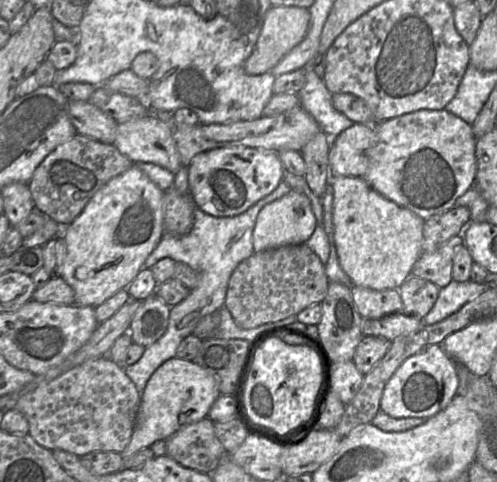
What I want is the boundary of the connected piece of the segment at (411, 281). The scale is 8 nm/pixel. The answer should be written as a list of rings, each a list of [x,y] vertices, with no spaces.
[[[410,275],[398,289],[402,311],[423,319],[433,308],[440,289],[431,281]]]

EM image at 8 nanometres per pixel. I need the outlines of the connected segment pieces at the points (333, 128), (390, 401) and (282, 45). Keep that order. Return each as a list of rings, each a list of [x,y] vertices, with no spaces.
[[[313,60],[301,69],[305,73],[305,84],[298,92],[300,104],[317,121],[321,129],[329,137],[334,137],[352,126],[354,122],[334,108],[332,94],[314,72]]]
[[[432,344],[398,367],[385,385],[380,409],[394,418],[430,418],[448,406],[457,395],[458,386],[456,361],[446,354],[442,344]]]
[[[272,6],[265,14],[257,43],[244,63],[244,71],[249,75],[258,75],[275,67],[280,60],[305,37],[310,22],[307,8],[295,6]]]

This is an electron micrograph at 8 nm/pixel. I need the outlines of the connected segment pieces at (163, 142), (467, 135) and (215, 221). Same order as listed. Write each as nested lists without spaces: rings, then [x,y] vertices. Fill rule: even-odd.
[[[154,114],[119,123],[113,145],[133,163],[154,163],[173,174],[183,166],[170,125]]]
[[[422,109],[373,125],[376,139],[370,151],[369,167],[364,178],[373,189],[387,199],[426,220],[453,208],[455,201],[474,186],[477,162],[476,138],[472,124],[468,124],[446,109]]]
[[[284,168],[283,180],[278,187],[245,212],[234,217],[215,217],[195,207],[194,225],[188,234],[177,236],[167,232],[164,233],[157,246],[146,259],[143,268],[150,269],[159,260],[169,257],[176,262],[183,262],[197,271],[200,274],[200,281],[183,301],[170,308],[168,326],[163,336],[147,346],[142,357],[136,363],[124,368],[124,372],[136,385],[140,395],[158,367],[165,361],[176,357],[178,346],[183,339],[193,333],[198,322],[204,316],[212,314],[225,306],[228,284],[233,271],[240,262],[254,253],[253,231],[259,212],[265,205],[283,197],[291,190],[303,193],[309,198],[317,225],[322,225],[323,206],[321,197],[311,190],[304,176],[296,176]]]

